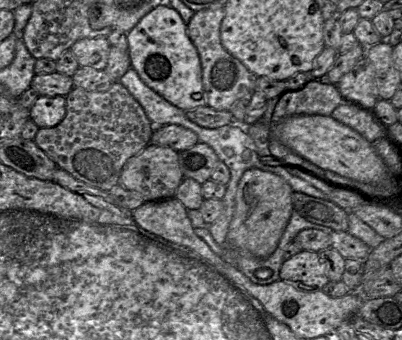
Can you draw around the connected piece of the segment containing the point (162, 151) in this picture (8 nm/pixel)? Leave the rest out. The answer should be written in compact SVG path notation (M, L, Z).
M149 144L127 161L121 171L119 184L139 193L146 202L150 202L174 198L183 179L179 153L170 147Z

